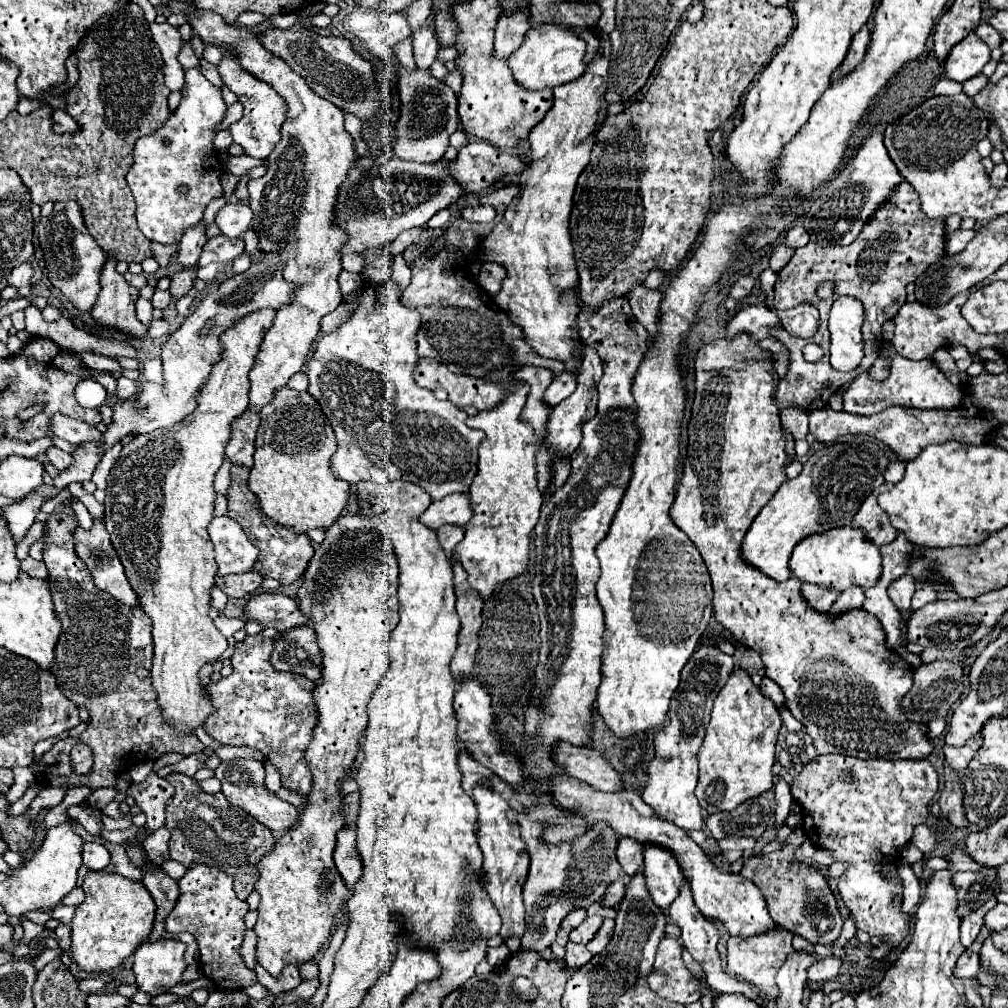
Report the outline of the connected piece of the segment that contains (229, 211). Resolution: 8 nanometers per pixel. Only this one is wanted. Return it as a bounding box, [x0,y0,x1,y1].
[216,203,252,237]

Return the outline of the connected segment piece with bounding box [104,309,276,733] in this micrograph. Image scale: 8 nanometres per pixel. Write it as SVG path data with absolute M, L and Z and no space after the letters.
M258 311L246 315L226 333L222 333L222 361L214 365L206 387L198 393L198 407L190 419L170 427L158 429L150 435L138 435L128 445L122 447L120 459L110 469L106 499L104 499L104 521L112 537L112 545L124 565L126 577L138 595L140 607L152 621L152 639L154 639L154 659L152 659L152 687L158 693L158 705L162 717L168 725L194 733L196 727L204 725L206 719L216 711L212 701L204 695L198 671L210 659L220 659L226 651L228 641L216 629L214 621L208 617L210 611L210 591L214 587L214 577L218 565L214 561L214 547L208 537L208 525L214 517L216 491L212 487L214 475L224 461L224 449L232 437L232 421L236 421L248 407L250 381L248 373L254 365L260 343L274 321L274 311Z

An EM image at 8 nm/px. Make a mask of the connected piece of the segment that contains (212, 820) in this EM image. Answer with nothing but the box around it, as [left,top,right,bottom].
[166,773,276,899]

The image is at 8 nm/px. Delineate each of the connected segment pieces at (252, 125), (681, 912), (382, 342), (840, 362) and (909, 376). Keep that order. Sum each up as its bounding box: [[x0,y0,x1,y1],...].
[[218,57,286,159],[670,881,764,1007],[304,281,484,499],[830,297,864,371],[844,349,962,415]]

